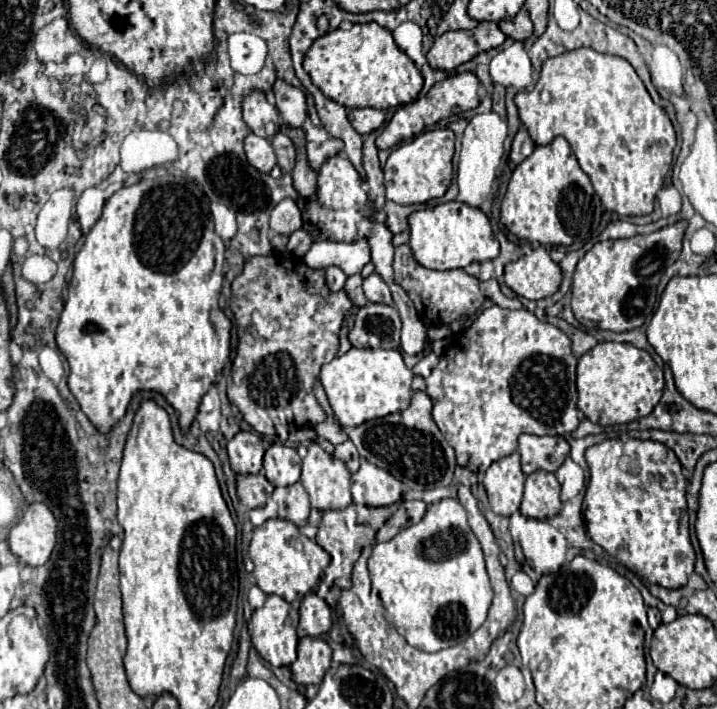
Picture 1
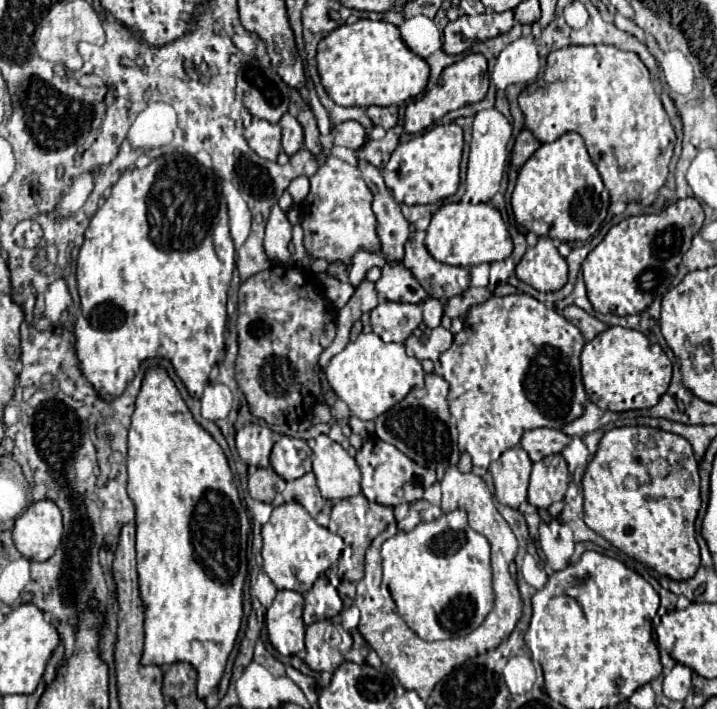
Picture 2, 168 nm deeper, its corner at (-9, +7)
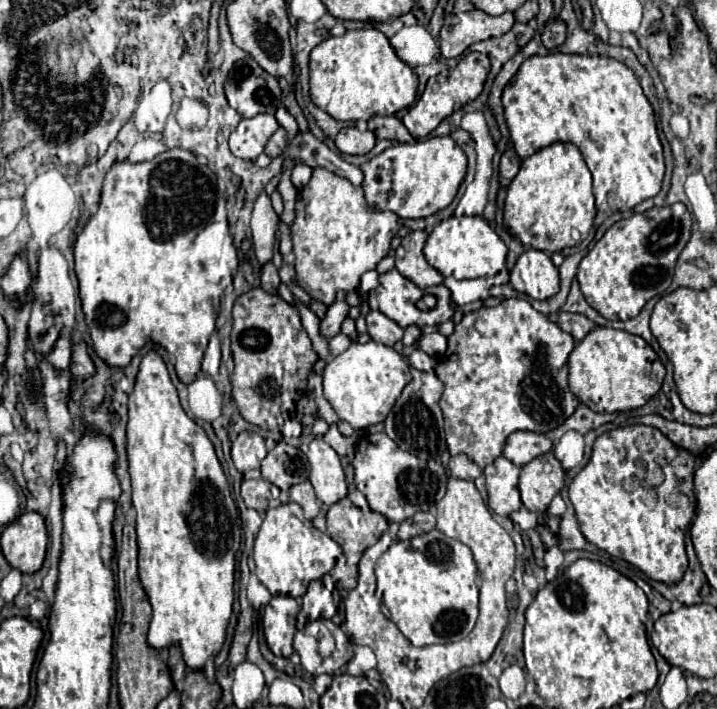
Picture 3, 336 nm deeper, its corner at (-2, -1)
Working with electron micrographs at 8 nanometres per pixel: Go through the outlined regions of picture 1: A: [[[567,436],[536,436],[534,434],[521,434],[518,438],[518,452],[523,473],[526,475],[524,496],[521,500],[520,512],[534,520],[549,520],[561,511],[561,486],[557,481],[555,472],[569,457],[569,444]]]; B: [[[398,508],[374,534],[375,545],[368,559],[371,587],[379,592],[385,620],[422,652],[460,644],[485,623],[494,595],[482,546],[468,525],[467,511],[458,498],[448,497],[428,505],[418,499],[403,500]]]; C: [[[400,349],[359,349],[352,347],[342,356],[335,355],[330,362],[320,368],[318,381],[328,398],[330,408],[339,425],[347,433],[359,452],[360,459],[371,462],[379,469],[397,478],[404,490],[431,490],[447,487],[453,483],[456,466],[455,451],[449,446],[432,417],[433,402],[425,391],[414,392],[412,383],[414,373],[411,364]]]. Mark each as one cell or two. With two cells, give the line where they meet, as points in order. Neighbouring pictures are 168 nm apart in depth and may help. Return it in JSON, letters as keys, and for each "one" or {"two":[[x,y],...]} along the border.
{"A":{"two":[[553,473],[537,469],[526,475]]},"B":{"two":[[428,505],[418,521],[404,527],[386,541],[375,542]]},"C":{"two":[[414,392],[410,397],[408,405],[402,410],[344,428]]}}

